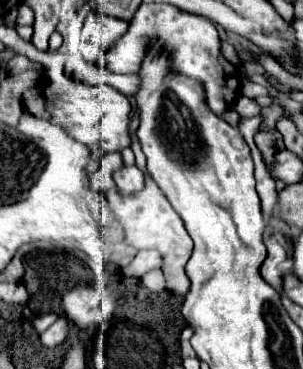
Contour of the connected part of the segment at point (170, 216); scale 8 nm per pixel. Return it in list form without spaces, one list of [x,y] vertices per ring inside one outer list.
[[[146,177],[146,189],[138,193],[138,197],[122,197],[116,189],[106,193],[108,207],[116,221],[124,229],[124,241],[134,249],[156,249],[162,253],[162,273],[166,279],[166,289],[180,293],[182,297],[190,291],[190,279],[186,275],[186,263],[192,255],[192,239],[184,227],[180,215],[172,209],[170,201],[164,197],[160,187],[152,177]]]

